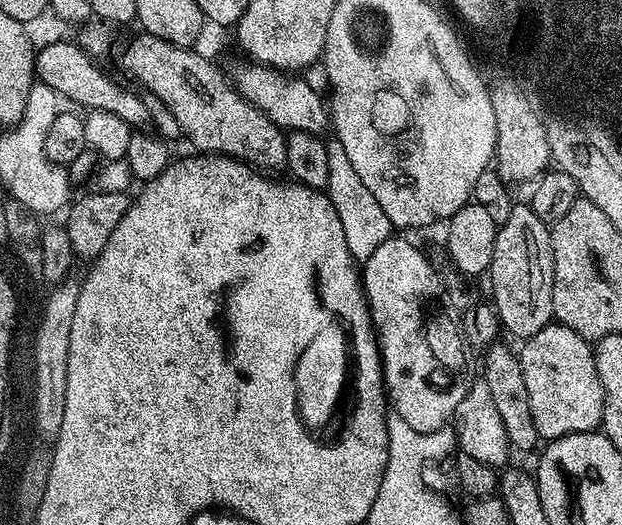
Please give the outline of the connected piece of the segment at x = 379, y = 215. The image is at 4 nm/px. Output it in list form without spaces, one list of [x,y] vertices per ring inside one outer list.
[[[333,140],[327,144],[327,148],[330,179],[325,190],[339,214],[348,251],[351,252],[355,262],[364,264],[381,244],[392,237],[394,227],[390,224],[387,212],[383,211],[375,196],[368,191],[363,180],[356,174],[343,146]]]

